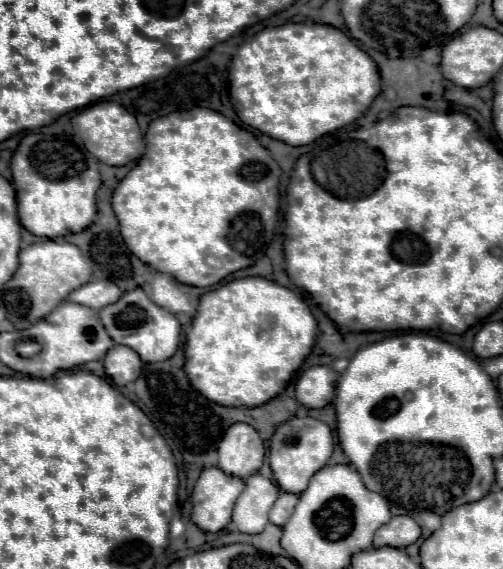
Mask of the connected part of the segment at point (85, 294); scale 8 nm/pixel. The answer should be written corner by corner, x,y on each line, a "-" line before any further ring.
92,280
80,288
76,288
76,292
68,294
70,302
82,304
82,306
90,306
94,310
100,310
112,302
116,302
122,296
122,290
112,284
112,280

